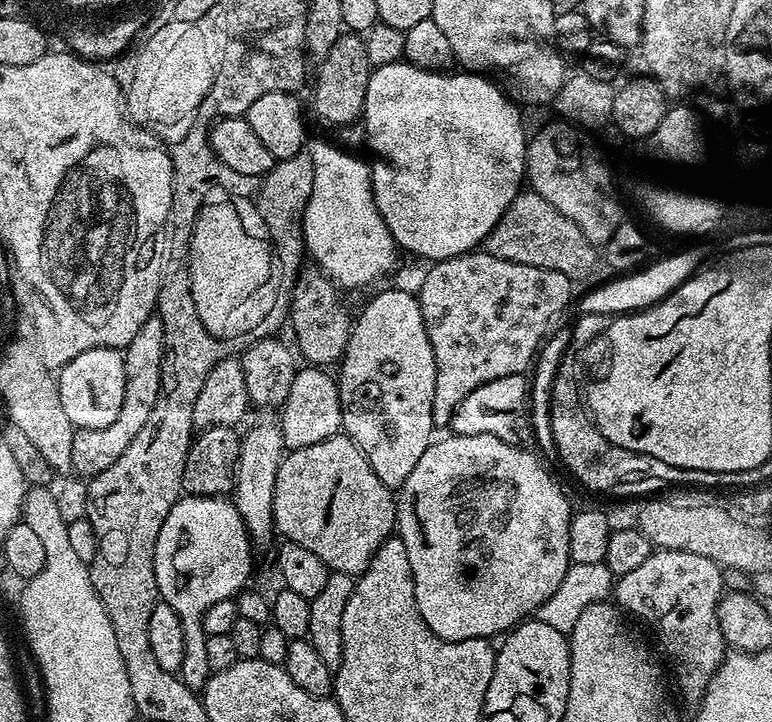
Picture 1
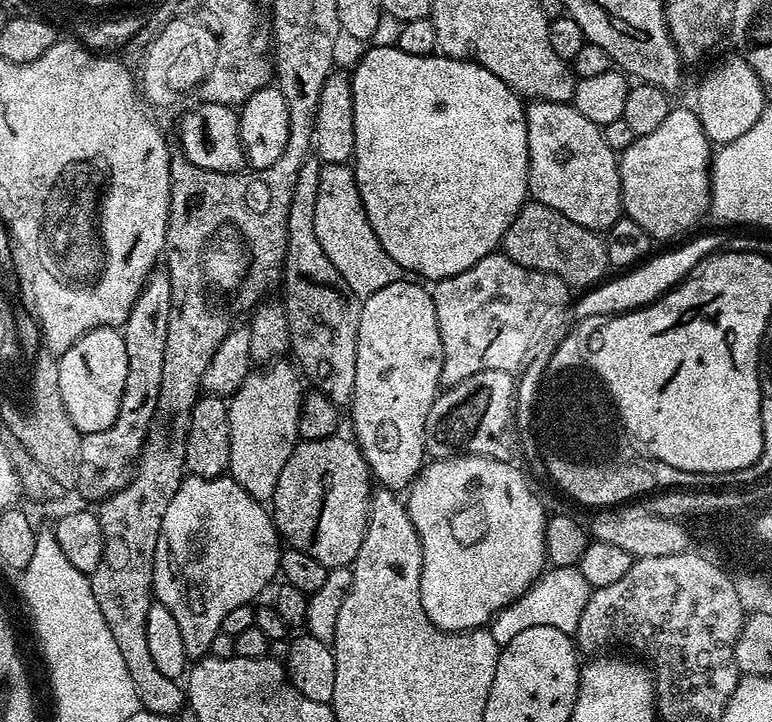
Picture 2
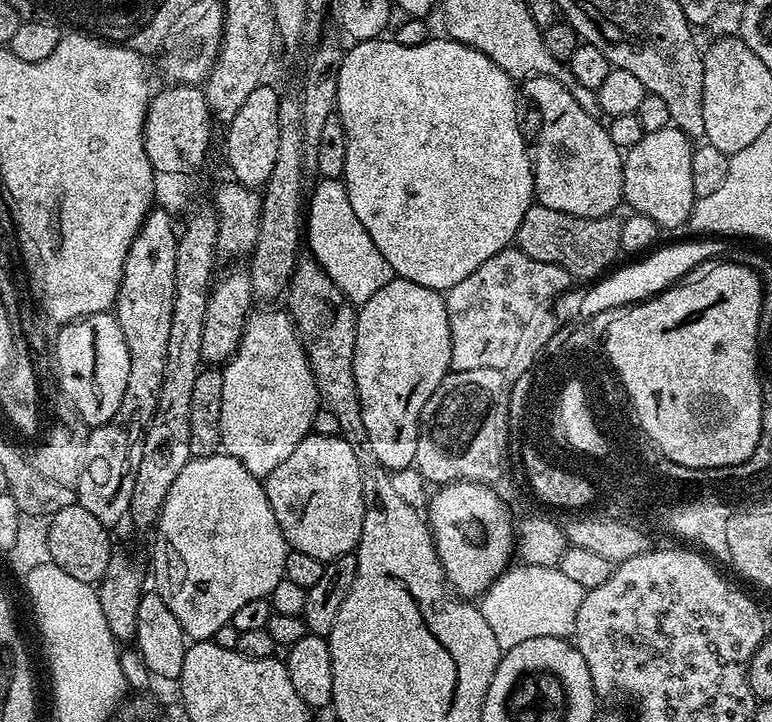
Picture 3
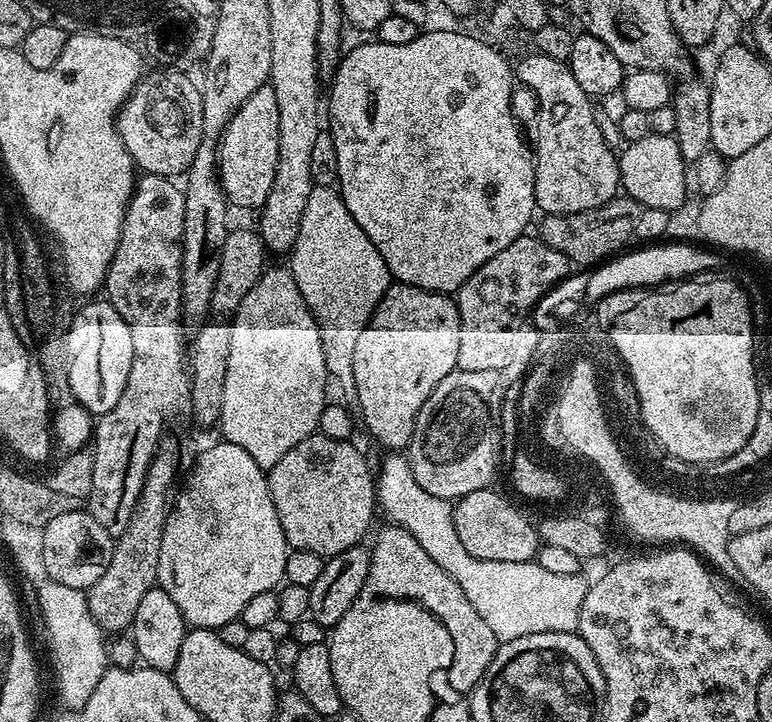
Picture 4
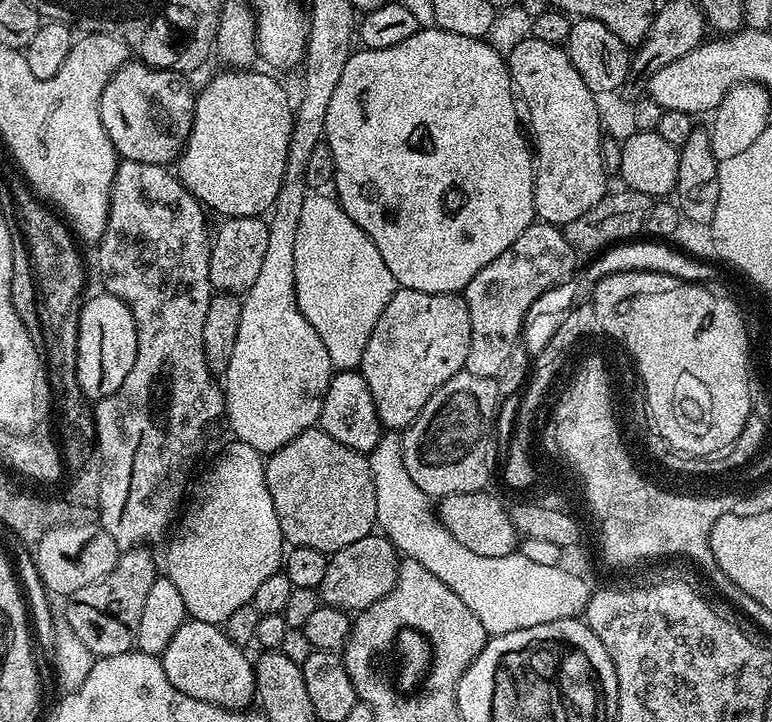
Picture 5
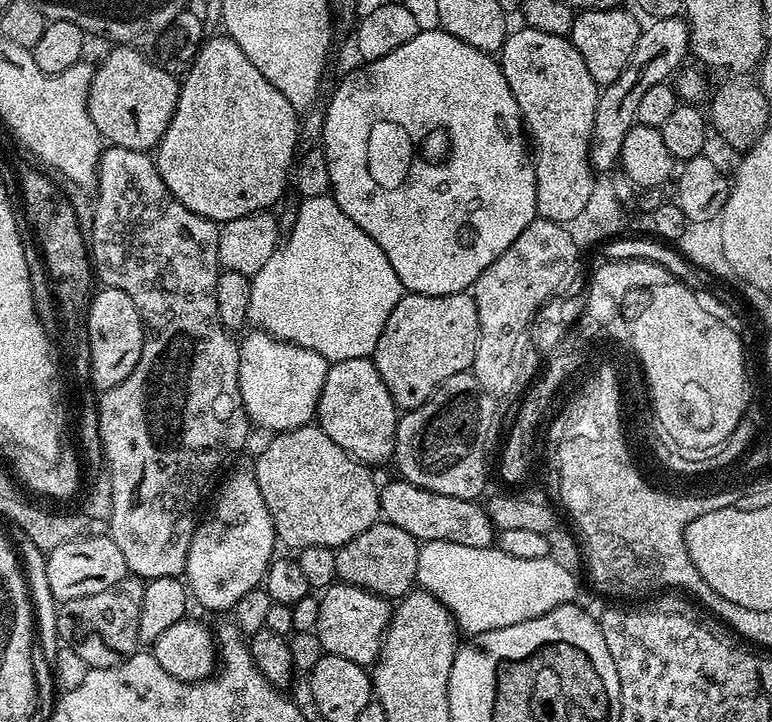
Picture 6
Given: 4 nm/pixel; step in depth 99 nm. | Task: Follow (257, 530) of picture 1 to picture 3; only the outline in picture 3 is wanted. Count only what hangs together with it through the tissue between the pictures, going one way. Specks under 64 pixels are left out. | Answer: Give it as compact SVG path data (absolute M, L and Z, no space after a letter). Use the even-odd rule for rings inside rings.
M287 311L259 312L249 315L236 353L223 365L222 410L220 411L220 446L227 455L238 458L250 474L266 477L275 470L290 453L294 446L302 442L312 432L316 413L321 411L318 386L308 365L308 355L296 332L296 323Z

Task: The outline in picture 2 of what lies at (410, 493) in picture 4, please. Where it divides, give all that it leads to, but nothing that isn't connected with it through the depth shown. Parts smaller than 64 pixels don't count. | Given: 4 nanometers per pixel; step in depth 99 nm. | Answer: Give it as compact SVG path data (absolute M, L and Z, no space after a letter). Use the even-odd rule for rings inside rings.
M549 567L539 580L533 582L532 588L526 590L526 594L492 617L490 631L494 642L500 645L510 642L514 634L522 634L522 630L530 630L530 626L554 626L554 630L574 634L578 630L578 622L582 622L582 610L586 610L586 602L593 591L586 578L582 578L579 567Z

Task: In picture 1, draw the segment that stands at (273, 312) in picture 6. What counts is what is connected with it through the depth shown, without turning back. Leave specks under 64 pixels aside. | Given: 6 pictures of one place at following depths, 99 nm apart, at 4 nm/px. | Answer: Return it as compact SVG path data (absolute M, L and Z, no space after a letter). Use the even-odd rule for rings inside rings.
M324 140L311 141L310 151L314 162L314 186L304 208L304 246L311 263L336 281L341 289L364 288L380 280L396 264L398 249L390 230L378 214L372 193L372 174L367 159L359 160L344 148L335 148Z

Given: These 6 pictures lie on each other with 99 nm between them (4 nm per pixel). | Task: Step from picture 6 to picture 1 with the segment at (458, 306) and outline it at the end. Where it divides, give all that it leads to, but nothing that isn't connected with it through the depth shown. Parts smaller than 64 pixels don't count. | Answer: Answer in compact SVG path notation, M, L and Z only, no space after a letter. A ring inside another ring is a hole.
M400 288L380 292L355 317L344 358L338 365L340 386L340 422L343 431L356 443L358 450L370 462L370 470L382 478L387 488L399 490L410 478L414 466L426 454L434 439L432 407L434 406L434 378L436 363L430 338L422 318L420 301Z

